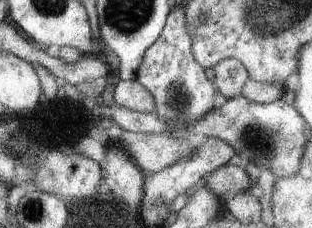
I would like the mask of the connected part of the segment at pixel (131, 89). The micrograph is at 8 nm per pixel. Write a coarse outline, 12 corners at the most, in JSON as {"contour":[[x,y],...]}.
{"contour":[[118,81],[116,107],[154,113],[154,97],[136,81]]}

